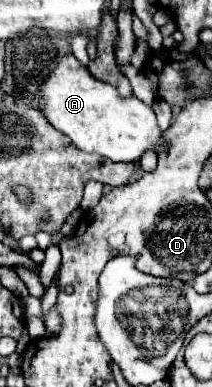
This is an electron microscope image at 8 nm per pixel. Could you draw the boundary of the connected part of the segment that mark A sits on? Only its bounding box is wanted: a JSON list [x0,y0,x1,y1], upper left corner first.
[39,54,169,162]

